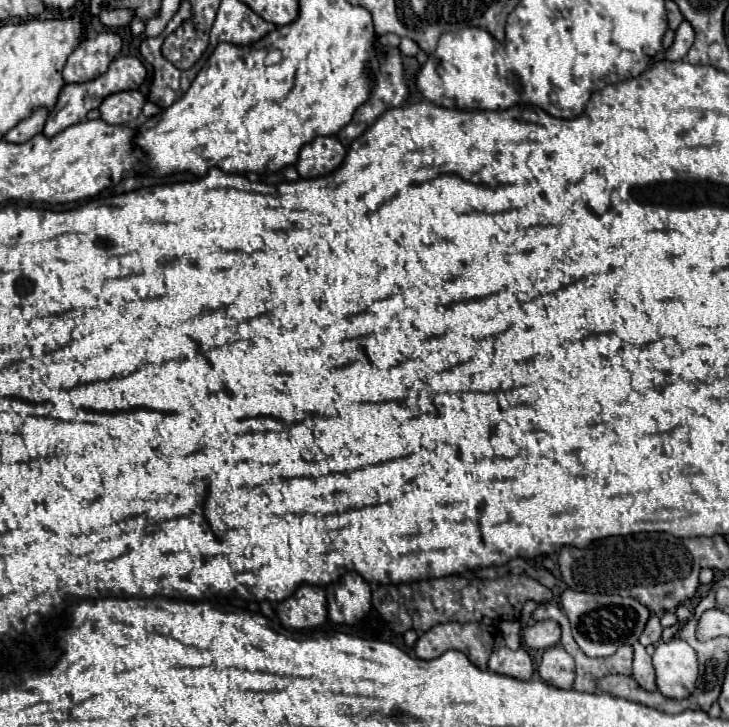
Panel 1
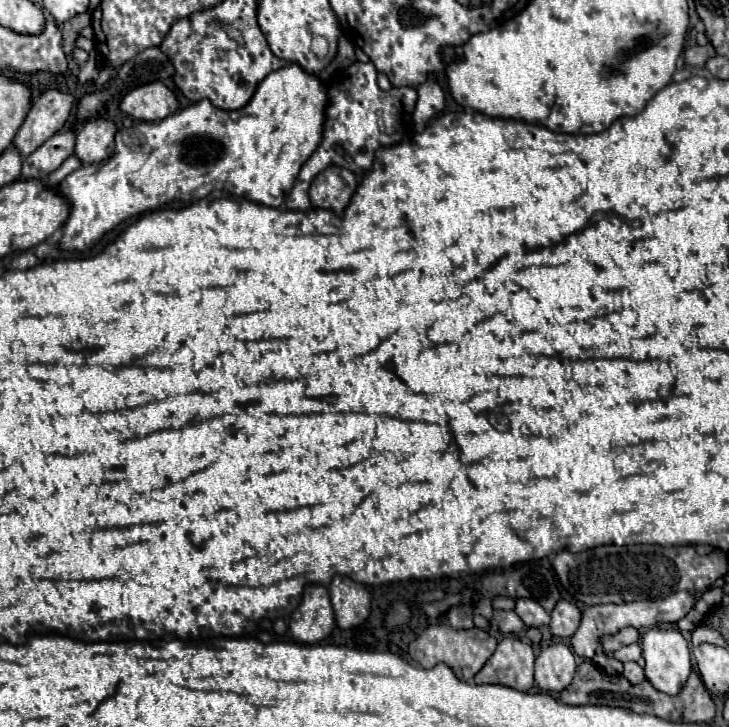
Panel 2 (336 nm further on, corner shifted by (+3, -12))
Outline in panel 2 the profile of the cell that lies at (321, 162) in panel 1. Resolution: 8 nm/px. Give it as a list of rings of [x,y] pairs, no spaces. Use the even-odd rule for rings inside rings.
[[[325,168],[315,176],[309,198],[315,208],[333,210],[335,214],[341,214],[343,208],[349,204],[359,178],[353,172],[347,172],[347,168]]]

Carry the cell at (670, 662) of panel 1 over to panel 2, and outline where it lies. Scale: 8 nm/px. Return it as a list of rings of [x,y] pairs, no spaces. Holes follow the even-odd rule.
[[[649,630],[641,638],[645,676],[665,694],[679,694],[691,674],[687,640],[679,630]]]

